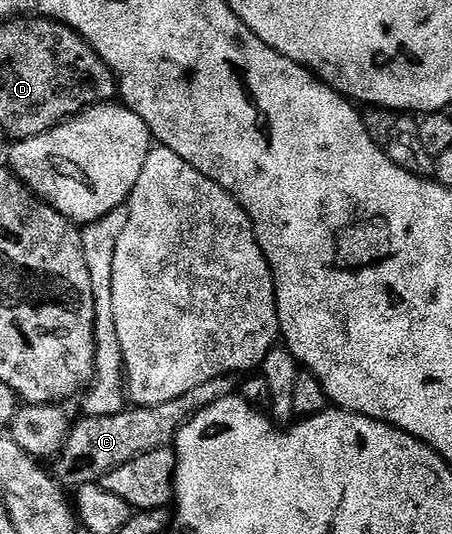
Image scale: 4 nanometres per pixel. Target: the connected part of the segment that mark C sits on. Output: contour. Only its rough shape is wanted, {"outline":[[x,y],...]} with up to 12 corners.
{"outline":[[234,374],[173,401],[76,422],[53,474],[67,489],[171,447],[187,422],[234,395]]}

